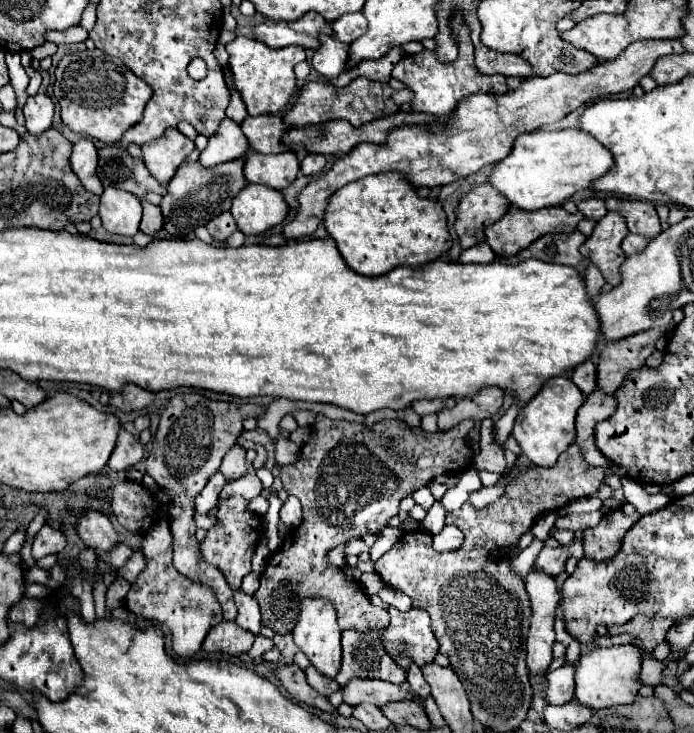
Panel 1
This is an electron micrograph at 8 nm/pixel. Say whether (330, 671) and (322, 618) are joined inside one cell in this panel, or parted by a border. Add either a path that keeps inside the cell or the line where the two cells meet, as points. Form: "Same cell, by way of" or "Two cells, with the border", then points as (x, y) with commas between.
Same cell, by way of (328, 645)

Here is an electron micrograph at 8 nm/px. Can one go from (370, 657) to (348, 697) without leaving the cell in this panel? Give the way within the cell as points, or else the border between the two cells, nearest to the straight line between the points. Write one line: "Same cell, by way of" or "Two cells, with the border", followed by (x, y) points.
Two cells, with the border (342, 686), (346, 685), (350, 680), (353, 680), (354, 678), (378, 679), (389, 683), (394, 683), (395, 685), (406, 685)

